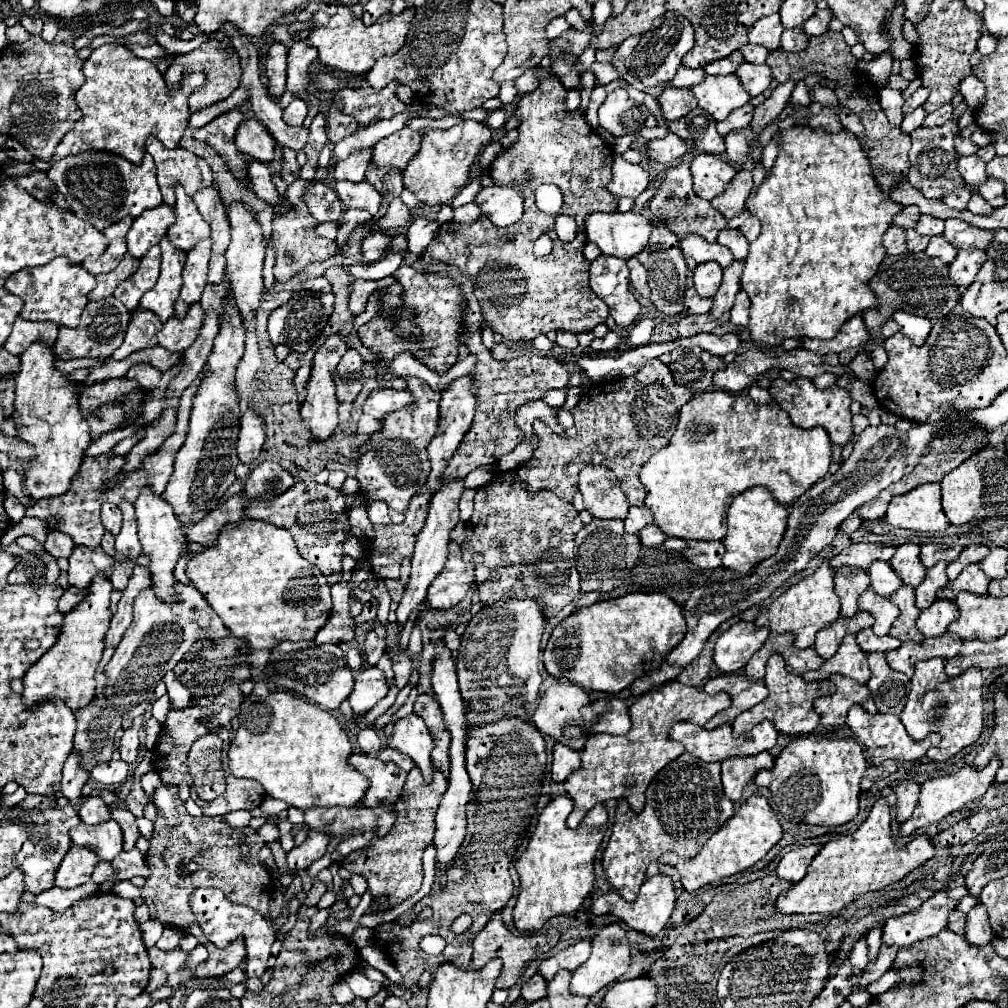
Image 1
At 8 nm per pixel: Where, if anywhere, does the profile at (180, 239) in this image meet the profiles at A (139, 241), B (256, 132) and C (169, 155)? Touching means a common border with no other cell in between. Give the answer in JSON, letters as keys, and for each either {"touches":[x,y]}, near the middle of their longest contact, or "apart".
{"A":{"touches":[174,220]},"B":"apart","C":{"touches":[183,189]}}

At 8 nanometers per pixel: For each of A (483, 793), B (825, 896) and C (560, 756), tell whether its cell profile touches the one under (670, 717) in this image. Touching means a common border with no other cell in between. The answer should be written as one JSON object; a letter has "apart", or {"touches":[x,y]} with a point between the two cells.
{"A":"apart","B":"apart","C":{"touches":[577,768]}}

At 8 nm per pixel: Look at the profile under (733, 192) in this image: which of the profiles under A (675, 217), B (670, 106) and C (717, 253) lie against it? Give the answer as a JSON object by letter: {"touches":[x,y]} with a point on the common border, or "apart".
{"A":{"touches":[718,211]},"B":"apart","C":"apart"}

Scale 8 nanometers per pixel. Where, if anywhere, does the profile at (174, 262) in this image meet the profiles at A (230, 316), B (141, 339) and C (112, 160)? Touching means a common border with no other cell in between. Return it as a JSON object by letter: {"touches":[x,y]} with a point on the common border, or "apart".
{"A":"apart","B":{"touches":[152,312]},"C":"apart"}

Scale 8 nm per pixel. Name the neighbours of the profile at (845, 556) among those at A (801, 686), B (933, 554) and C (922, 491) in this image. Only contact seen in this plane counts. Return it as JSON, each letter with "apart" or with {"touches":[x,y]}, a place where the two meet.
{"A":"apart","B":"apart","C":"apart"}

